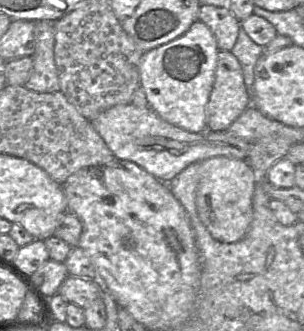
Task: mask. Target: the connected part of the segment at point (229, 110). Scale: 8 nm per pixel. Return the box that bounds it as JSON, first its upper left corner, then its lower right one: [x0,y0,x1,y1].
[207,50,250,131]

